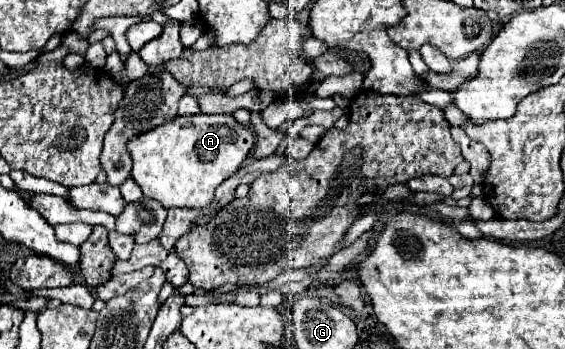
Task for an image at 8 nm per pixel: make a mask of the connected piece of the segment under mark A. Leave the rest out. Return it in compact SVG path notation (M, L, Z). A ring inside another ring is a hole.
M184 115L166 121L146 133L134 135L128 141L128 153L132 157L132 179L140 185L144 197L156 199L162 207L206 207L214 199L216 187L228 179L240 163L246 159L254 145L254 135L248 127L240 125L232 115Z

